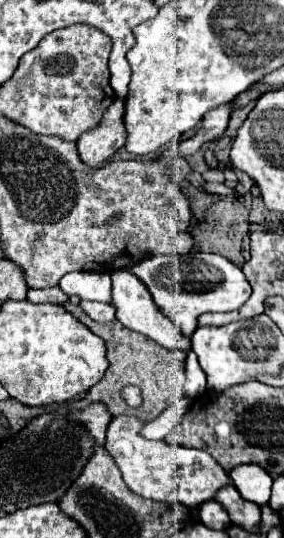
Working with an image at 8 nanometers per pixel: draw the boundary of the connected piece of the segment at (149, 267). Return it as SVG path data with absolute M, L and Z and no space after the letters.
M192 250L186 256L148 256L142 262L128 268L150 290L156 306L174 322L184 336L190 336L196 328L196 318L204 312L232 312L246 304L252 290L244 272L220 254Z

